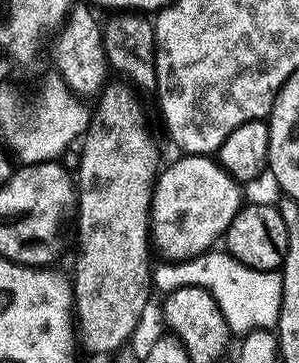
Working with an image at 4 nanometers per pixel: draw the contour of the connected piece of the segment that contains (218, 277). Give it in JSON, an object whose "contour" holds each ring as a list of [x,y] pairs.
{"contour":[[[208,250],[194,258],[169,260],[154,267],[152,283],[166,294],[179,287],[201,287],[210,292],[233,336],[244,336],[255,329],[273,330],[283,308],[283,280],[275,270],[256,270],[225,250]]]}

